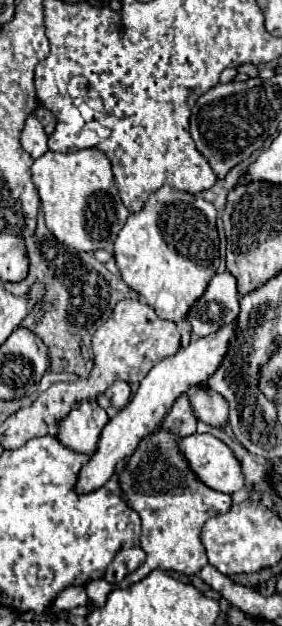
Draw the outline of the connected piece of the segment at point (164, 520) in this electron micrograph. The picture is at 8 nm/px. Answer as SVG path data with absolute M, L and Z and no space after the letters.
M157 427L139 441L135 453L125 461L119 473L119 487L127 507L137 511L143 521L141 549L147 553L147 559L137 571L133 571L117 585L111 585L103 578L89 582L85 591L89 601L93 605L95 603L96 607L105 605L107 596L113 589L129 587L147 577L153 569L197 575L207 563L207 555L199 541L199 531L209 517L229 511L231 497L213 491L201 479L195 477L185 455L179 449L179 443L181 437L177 433L165 427Z

